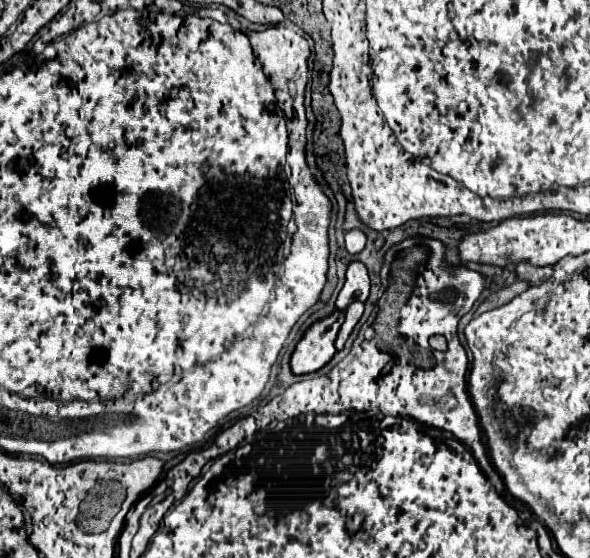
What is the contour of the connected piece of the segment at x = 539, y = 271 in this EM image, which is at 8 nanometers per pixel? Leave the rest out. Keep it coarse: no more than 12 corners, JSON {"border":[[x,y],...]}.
{"border":[[527,262],[515,266],[517,280],[531,286],[541,284],[551,276],[553,268],[535,268]]}

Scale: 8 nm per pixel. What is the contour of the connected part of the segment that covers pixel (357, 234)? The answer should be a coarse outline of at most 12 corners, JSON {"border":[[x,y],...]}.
{"border":[[361,230],[345,232],[345,252],[355,256],[367,244]]}

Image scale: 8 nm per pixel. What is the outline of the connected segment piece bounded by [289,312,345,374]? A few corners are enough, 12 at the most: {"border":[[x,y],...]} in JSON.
{"border":[[343,316],[315,322],[289,362],[293,374],[317,372],[337,352]]}

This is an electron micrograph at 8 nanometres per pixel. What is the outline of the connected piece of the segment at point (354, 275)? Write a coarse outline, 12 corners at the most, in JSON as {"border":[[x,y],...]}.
{"border":[[351,262],[335,302],[345,310],[351,302],[365,302],[369,276],[361,262]]}

